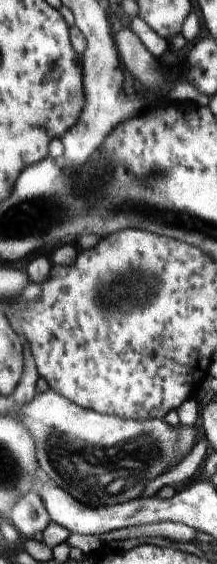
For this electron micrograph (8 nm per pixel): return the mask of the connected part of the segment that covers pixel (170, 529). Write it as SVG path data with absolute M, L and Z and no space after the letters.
M159 522L156 524L145 524L131 526L125 529L112 531L105 534L104 539L125 540L130 538L161 536L168 539L175 539L178 542L187 543L189 540L195 542L196 530L182 523Z

